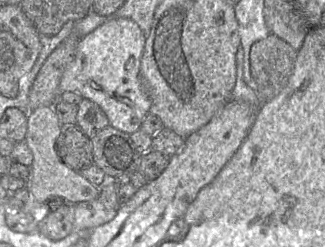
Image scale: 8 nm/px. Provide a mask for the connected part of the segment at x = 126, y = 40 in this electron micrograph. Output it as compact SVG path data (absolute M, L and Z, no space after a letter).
M109 17L78 41L73 60L59 82L59 93L74 92L96 103L106 114L109 126L129 135L140 130L149 114L151 100L140 80L141 57L146 36L131 19Z

